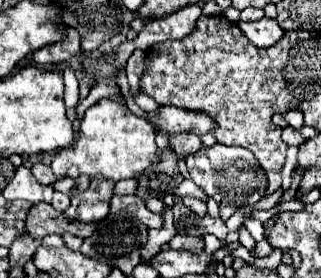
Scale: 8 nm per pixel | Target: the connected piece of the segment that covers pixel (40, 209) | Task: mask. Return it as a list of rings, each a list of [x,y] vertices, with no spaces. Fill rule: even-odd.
[[[37,203],[27,215],[27,233],[35,239],[49,233],[73,233],[81,239],[89,237],[95,231],[95,225],[85,225],[81,221],[69,221],[63,211],[53,209],[49,203]]]

